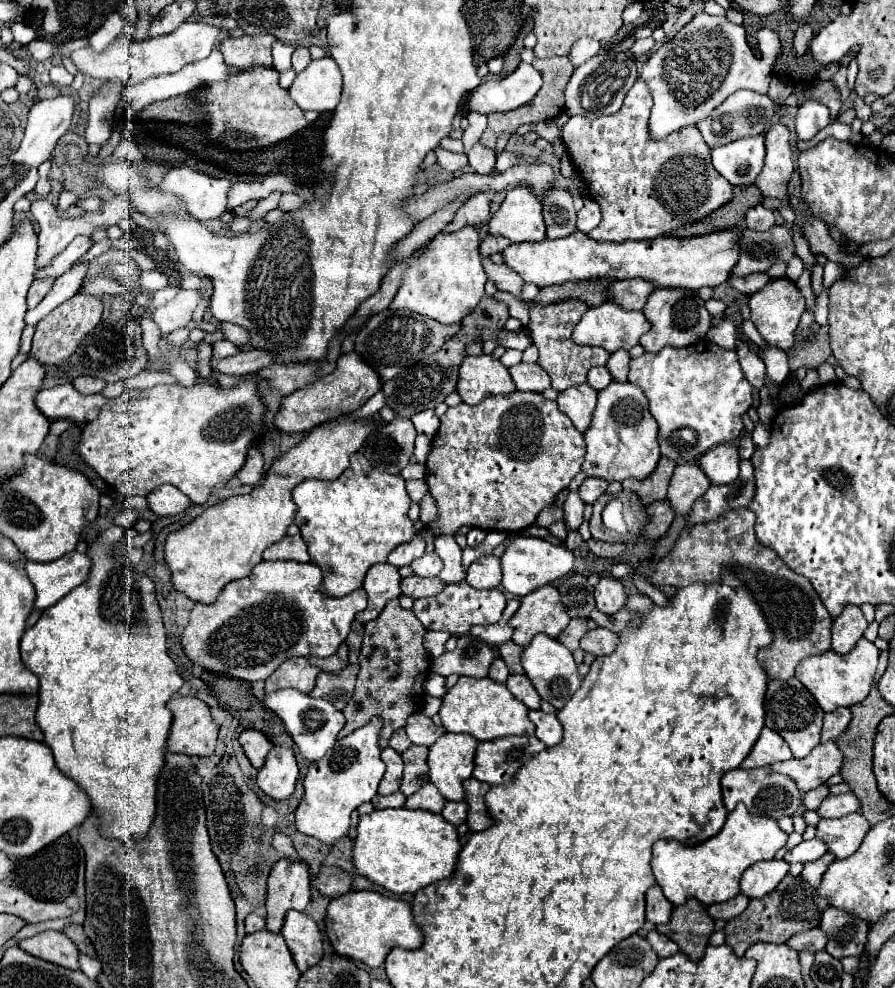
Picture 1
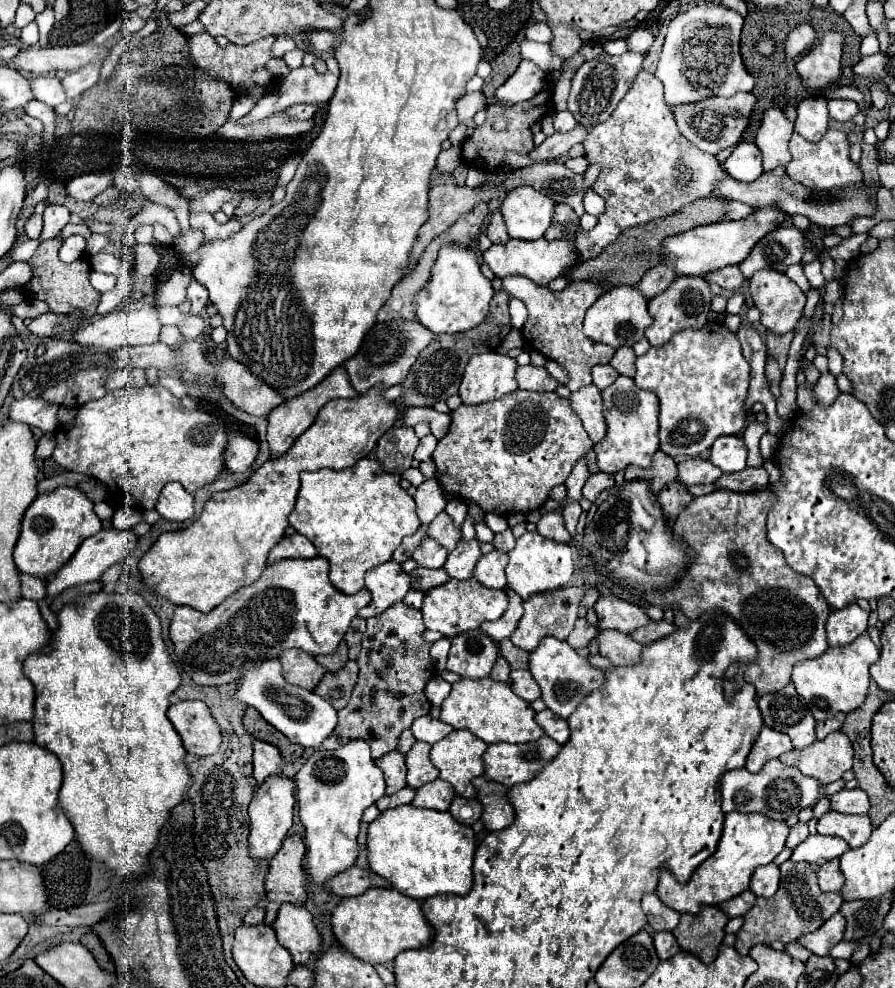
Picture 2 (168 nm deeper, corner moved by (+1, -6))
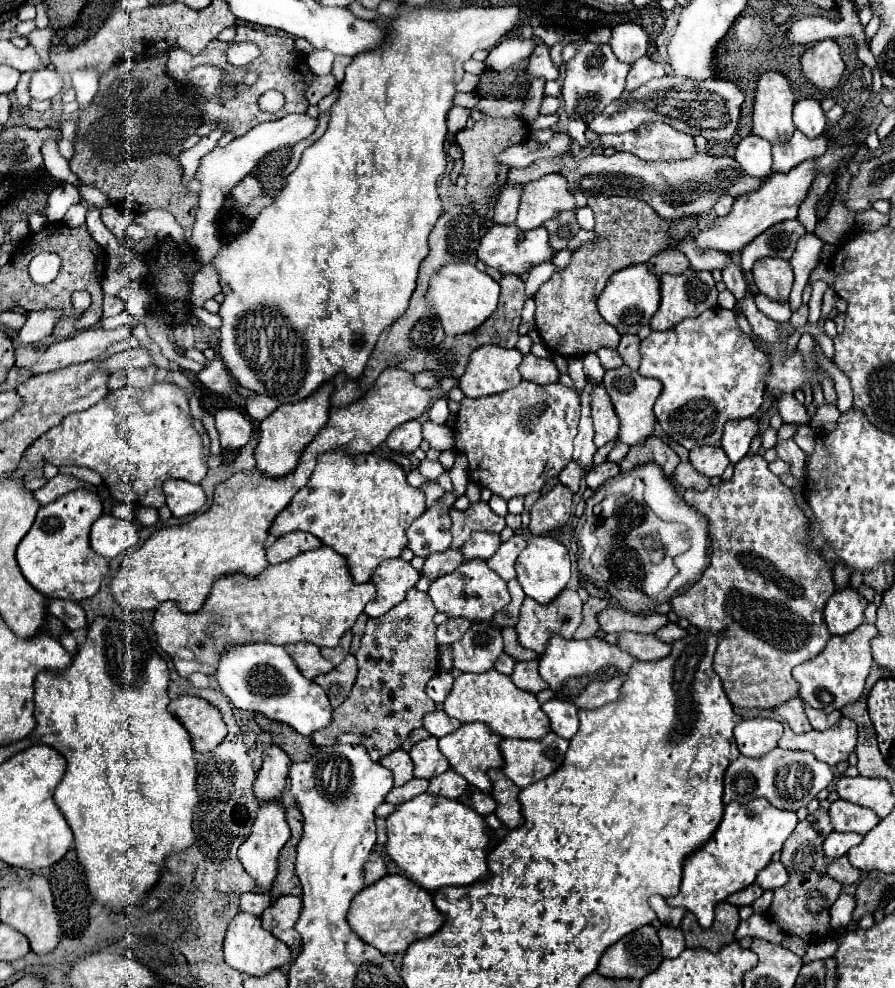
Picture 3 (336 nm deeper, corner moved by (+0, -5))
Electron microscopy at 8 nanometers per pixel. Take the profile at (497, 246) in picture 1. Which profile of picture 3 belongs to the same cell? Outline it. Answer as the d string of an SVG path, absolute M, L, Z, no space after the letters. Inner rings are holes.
M508 183L506 189L502 189L502 193L498 195L496 201L496 213L494 213L494 221L496 223L514 223L516 221L516 213L518 213L518 203L520 203L520 195L522 195L522 185L518 183Z

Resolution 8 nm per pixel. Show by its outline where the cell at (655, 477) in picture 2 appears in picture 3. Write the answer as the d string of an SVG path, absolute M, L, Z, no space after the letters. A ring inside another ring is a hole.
M652 435L642 445L630 447L628 455L620 461L620 469L628 471L628 469L632 469L636 465L642 465L642 463L648 463L648 461L656 461L668 477L672 477L676 465L680 463L678 455L670 449L670 445L666 445L660 437Z

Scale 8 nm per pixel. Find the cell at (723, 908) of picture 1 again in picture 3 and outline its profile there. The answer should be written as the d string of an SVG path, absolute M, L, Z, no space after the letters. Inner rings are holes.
M750 885L748 889L742 889L738 893L732 893L726 901L732 903L732 905L736 905L736 907L744 907L744 905L752 905L760 895L762 895L760 885Z

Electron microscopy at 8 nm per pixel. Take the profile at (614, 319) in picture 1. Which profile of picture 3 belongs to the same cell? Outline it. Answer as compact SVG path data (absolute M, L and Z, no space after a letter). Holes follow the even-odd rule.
M636 263L624 267L622 271L616 271L608 279L608 285L604 287L602 295L598 297L600 315L604 317L604 321L614 325L620 335L638 333L640 325L646 325L652 319L658 305L660 305L660 279L648 271L646 263Z

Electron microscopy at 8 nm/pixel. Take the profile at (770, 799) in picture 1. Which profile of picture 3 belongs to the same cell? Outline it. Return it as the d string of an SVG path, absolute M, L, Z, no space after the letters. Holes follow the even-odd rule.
M776 747L762 757L752 759L752 757L740 755L736 761L730 763L724 773L722 801L724 801L724 805L730 801L748 803L756 797L764 797L778 809L798 811L800 807L806 807L822 789L826 789L830 785L832 777L834 777L832 767L824 761L818 761L812 753Z

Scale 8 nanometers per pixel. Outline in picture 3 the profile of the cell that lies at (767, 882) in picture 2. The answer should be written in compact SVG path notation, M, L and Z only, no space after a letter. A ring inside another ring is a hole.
M772 861L768 867L764 867L758 873L758 879L756 879L756 883L762 889L776 889L776 887L782 887L786 881L788 881L788 871L782 865L782 861Z

